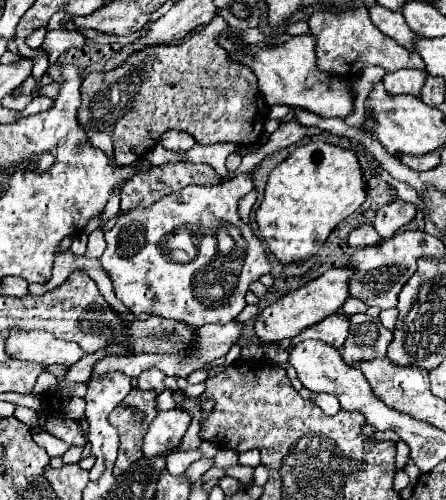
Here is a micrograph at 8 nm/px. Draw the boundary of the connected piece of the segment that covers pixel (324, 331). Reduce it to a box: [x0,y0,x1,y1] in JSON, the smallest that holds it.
[288,314,348,350]

